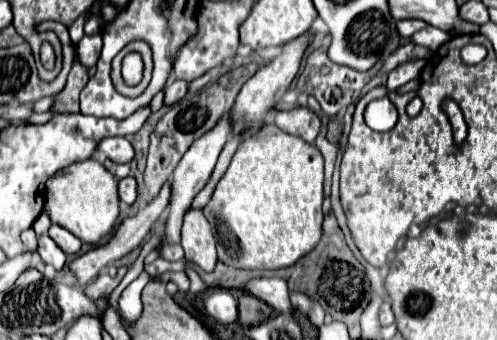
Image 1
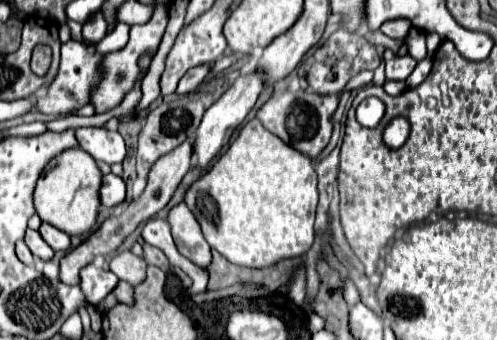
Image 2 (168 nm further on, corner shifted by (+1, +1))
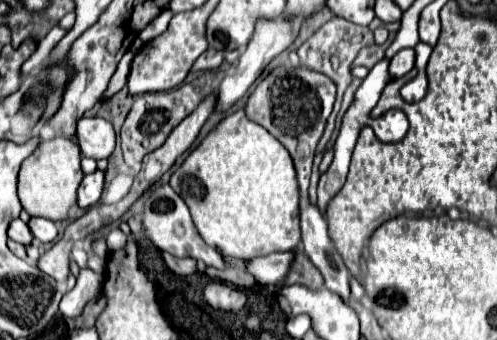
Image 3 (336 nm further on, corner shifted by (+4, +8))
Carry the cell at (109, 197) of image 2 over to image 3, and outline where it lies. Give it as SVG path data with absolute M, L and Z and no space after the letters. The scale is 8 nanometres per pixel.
M96 170L88 176L84 176L80 188L78 188L78 206L80 208L88 208L94 206L104 190L104 172Z

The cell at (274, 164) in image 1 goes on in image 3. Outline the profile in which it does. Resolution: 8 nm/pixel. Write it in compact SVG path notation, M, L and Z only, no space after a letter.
M244 110L226 116L202 142L190 152L184 164L172 174L170 186L188 204L192 220L200 236L224 256L256 258L272 252L286 252L302 242L298 228L298 202L300 188L296 180L296 168L290 152L260 124L252 122Z

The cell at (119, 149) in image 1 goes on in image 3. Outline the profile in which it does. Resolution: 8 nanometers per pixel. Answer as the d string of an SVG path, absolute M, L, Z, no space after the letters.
M98 116L78 120L76 138L82 154L94 160L108 158L116 146L116 132L112 124Z

